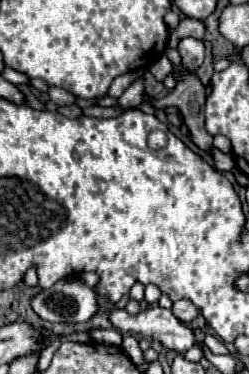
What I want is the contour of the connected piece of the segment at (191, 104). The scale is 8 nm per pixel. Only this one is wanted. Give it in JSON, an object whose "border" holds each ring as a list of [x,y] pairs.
{"border":[[[182,64],[174,68],[176,74],[176,88],[160,100],[150,100],[152,106],[166,110],[168,106],[178,106],[180,112],[184,114],[184,124],[190,132],[190,140],[210,152],[212,148],[212,136],[204,128],[204,104],[206,104],[206,94],[204,94],[204,84],[196,76],[196,72],[186,70]]]}

